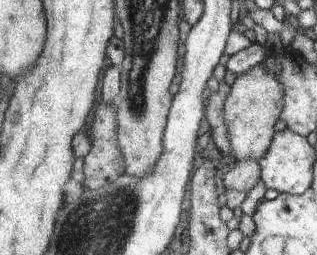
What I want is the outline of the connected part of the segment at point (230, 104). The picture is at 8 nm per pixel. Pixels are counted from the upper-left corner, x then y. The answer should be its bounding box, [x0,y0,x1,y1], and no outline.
[224,64,285,162]

